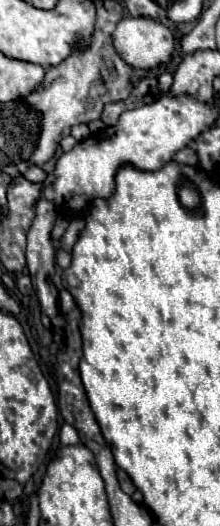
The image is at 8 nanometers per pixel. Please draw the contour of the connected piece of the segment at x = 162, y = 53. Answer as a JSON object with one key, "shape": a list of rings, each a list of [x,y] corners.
{"shape":[[[123,18],[113,32],[113,44],[131,68],[155,68],[173,54],[169,28],[153,18]]]}

